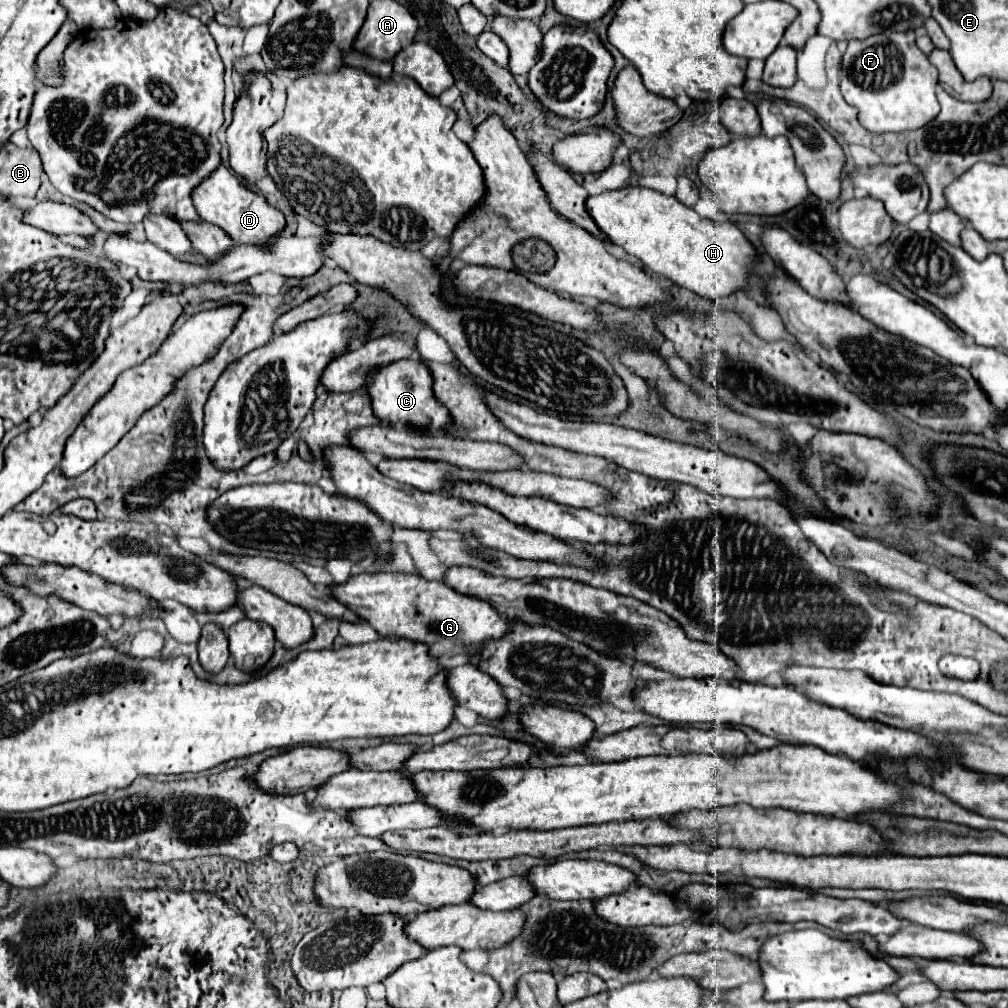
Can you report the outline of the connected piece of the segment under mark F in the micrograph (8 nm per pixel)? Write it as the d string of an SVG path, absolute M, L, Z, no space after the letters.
M915 32L873 34L865 40L851 40L841 60L841 94L857 108L861 126L869 132L903 132L931 122L939 114L935 96L937 70L915 44Z

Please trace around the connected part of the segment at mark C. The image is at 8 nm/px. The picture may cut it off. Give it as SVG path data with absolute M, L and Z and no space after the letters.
M399 360L383 366L379 372L373 372L371 382L367 384L373 410L381 420L387 420L391 426L407 424L415 428L427 428L431 432L449 426L451 418L431 394L431 374L421 360Z

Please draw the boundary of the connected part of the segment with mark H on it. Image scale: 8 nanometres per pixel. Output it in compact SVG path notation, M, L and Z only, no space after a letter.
M625 186L589 196L585 208L613 244L639 258L653 272L663 274L699 296L717 300L745 286L745 274L755 250L733 222L701 218L675 196L665 196L643 186Z

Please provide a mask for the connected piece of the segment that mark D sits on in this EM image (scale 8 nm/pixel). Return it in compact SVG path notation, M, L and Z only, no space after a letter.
M223 164L193 188L191 198L199 218L223 228L237 244L263 244L267 238L277 236L285 226L283 214L277 208L269 206L265 198L249 192Z

